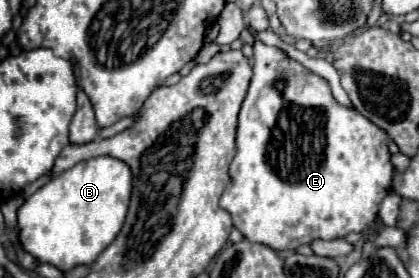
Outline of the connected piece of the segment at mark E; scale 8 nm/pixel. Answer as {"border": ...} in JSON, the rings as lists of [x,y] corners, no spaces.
{"border":[[[252,31],[254,35],[254,57],[252,57],[252,65],[254,65],[254,77],[250,81],[246,99],[242,103],[240,115],[238,115],[238,129],[236,129],[236,155],[230,163],[230,183],[226,185],[222,197],[220,197],[220,207],[224,211],[228,211],[232,215],[232,223],[234,227],[252,243],[260,243],[260,245],[268,245],[274,251],[296,251],[300,245],[310,245],[312,239],[338,239],[338,237],[346,237],[352,231],[364,231],[366,227],[370,227],[370,223],[376,221],[378,217],[378,205],[382,203],[382,199],[390,193],[392,187],[392,175],[394,175],[394,165],[392,165],[392,155],[388,151],[388,133],[380,131],[380,127],[376,127],[376,123],[372,123],[368,117],[360,115],[360,111],[356,111],[356,107],[344,107],[340,105],[334,95],[332,89],[328,85],[328,81],[316,73],[312,73],[310,69],[306,69],[300,61],[288,57],[282,49],[278,47],[270,47],[264,45],[260,39],[256,39],[256,31]]]}

